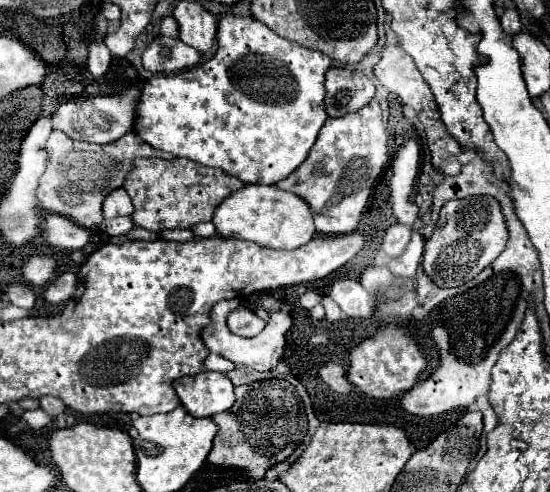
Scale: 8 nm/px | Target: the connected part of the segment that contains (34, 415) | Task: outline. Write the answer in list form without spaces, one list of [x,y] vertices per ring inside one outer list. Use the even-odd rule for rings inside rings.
[[[43,409],[25,411],[25,413],[21,415],[21,419],[23,419],[31,429],[41,429],[41,427],[45,427],[45,425],[51,421],[51,417],[49,417]]]

